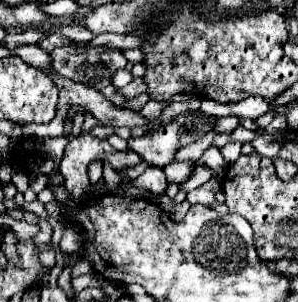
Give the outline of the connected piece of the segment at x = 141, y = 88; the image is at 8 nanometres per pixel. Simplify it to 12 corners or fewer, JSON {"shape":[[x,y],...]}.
{"shape":[[135,77],[127,87],[119,89],[127,99],[147,91],[143,77]]}

